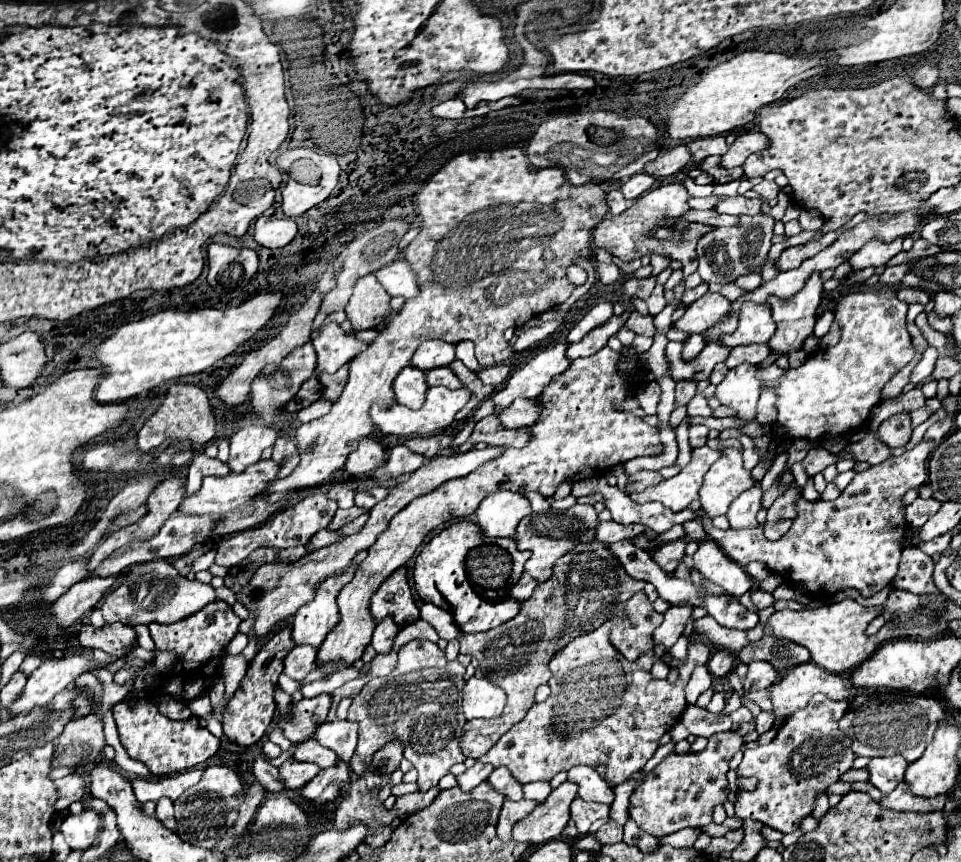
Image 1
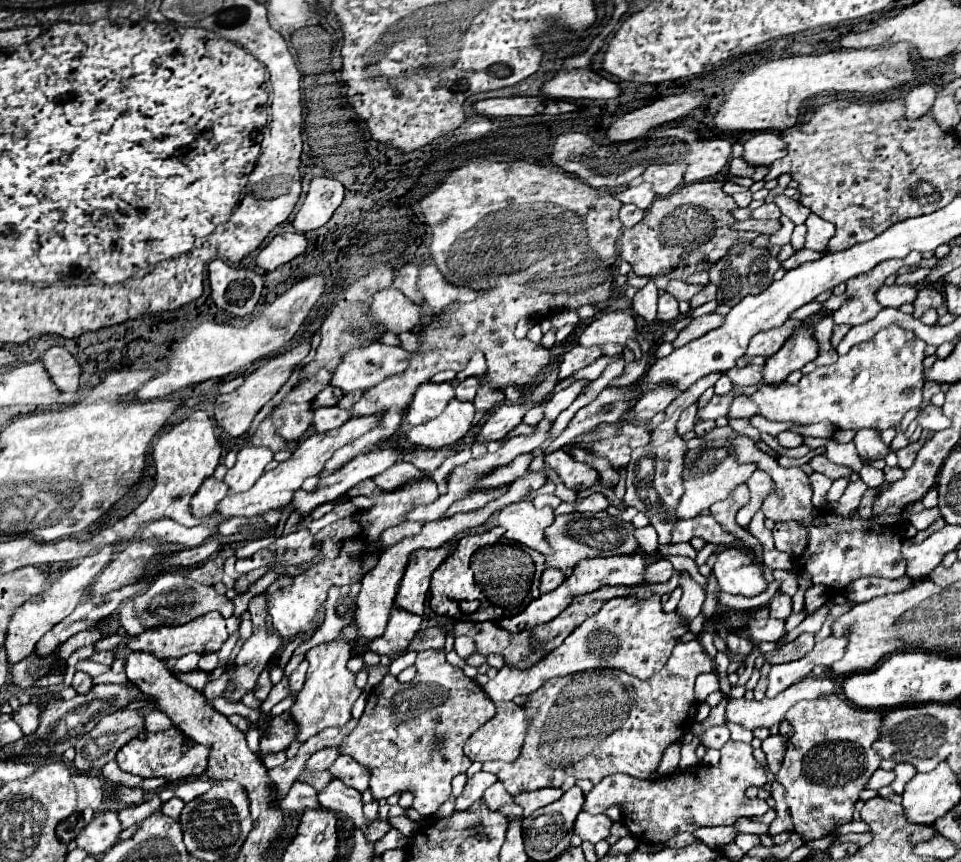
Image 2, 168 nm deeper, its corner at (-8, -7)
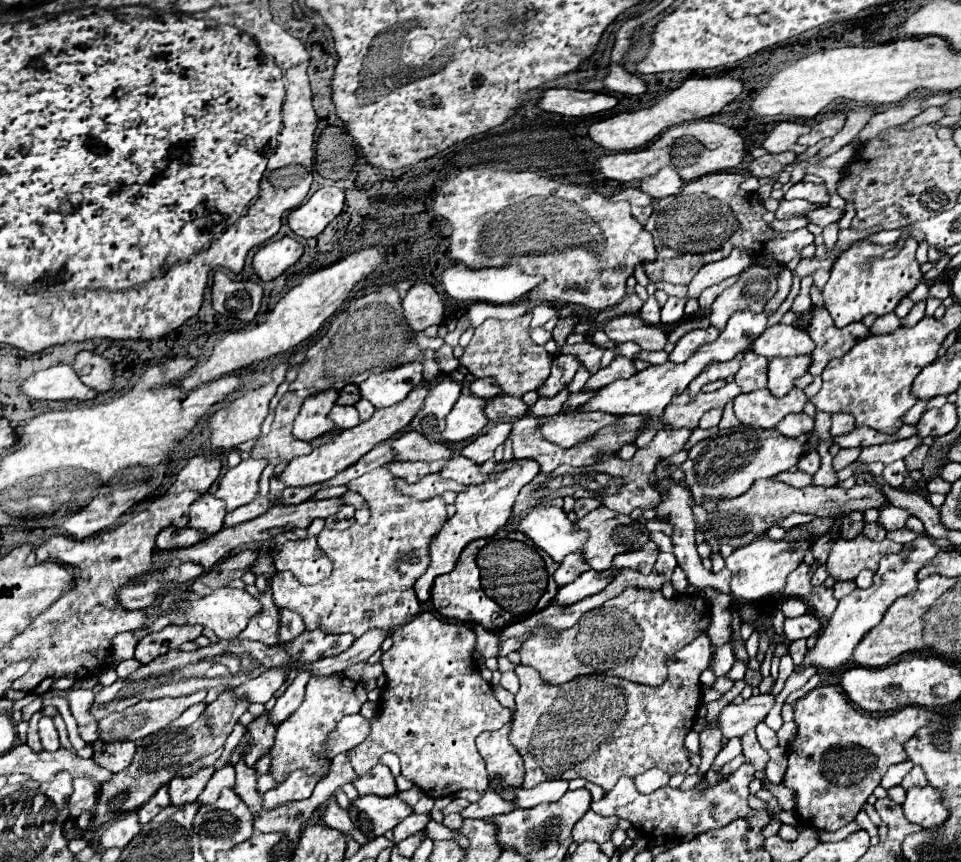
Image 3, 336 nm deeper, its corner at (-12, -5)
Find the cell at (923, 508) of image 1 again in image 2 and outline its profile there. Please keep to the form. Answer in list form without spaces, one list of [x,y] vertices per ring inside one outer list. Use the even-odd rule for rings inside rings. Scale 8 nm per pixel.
[[[935,506],[935,508],[925,508],[925,510],[921,510],[919,514],[911,516],[909,520],[911,520],[911,524],[913,524],[917,530],[925,530],[925,528],[929,528],[939,516],[941,516],[941,514],[939,514],[939,508]]]

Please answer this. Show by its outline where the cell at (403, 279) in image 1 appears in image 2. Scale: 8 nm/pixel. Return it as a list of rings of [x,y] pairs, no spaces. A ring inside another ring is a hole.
[[[433,264],[419,270],[417,290],[423,294],[425,306],[431,308],[433,312],[443,310],[447,304],[451,304],[455,300],[471,302],[479,296],[479,292],[475,292],[471,288],[455,288],[449,282],[445,282],[445,278],[439,274],[439,270]]]

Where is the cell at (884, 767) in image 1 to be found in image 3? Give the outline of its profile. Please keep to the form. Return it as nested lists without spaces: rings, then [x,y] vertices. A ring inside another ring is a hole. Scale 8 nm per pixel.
[[[913,766],[913,770],[903,778],[903,782],[901,782],[901,786],[905,788],[905,790],[909,790],[909,788],[913,788],[913,786],[919,786],[919,788],[923,788],[923,786],[927,786],[927,778],[925,778],[925,772],[923,772],[923,768],[919,768],[919,766]]]

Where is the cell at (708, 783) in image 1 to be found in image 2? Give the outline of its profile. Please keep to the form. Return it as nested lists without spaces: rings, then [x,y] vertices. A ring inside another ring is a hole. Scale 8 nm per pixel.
[[[729,740],[721,748],[721,760],[717,766],[695,766],[691,776],[683,774],[681,786],[677,780],[637,780],[627,774],[611,774],[603,778],[587,794],[583,810],[589,814],[603,814],[611,804],[617,804],[623,812],[623,822],[631,836],[645,844],[665,844],[681,832],[695,832],[701,826],[729,826],[737,818],[761,816],[767,812],[765,800],[749,800],[745,790],[749,786],[763,786],[767,782],[765,772],[757,766],[751,744]]]

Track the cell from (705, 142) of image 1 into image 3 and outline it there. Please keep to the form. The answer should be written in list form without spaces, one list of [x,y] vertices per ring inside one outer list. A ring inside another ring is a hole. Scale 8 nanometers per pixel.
[[[697,120],[697,122],[683,122],[679,126],[669,128],[663,136],[659,136],[653,144],[649,144],[643,150],[601,156],[601,158],[597,158],[597,166],[605,178],[617,180],[617,182],[643,180],[643,178],[659,172],[659,168],[671,166],[679,172],[679,176],[685,182],[691,182],[691,180],[701,178],[705,174],[735,168],[739,162],[743,162],[745,154],[747,154],[745,142],[737,130],[717,124],[717,122],[711,122],[711,120]]]

